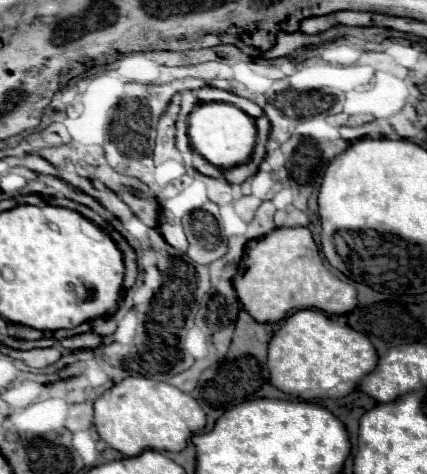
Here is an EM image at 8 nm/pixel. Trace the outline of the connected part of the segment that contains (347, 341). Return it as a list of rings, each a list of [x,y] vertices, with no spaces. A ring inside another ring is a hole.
[[[299,310],[285,320],[269,342],[269,380],[275,388],[299,400],[343,398],[377,364],[377,352],[367,336],[333,322],[319,310]]]

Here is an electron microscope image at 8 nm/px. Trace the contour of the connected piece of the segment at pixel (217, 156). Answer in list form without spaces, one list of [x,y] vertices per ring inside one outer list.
[[[205,102],[197,104],[195,110],[189,114],[189,142],[191,148],[201,154],[205,160],[209,160],[217,168],[233,168],[239,164],[245,164],[253,152],[255,146],[255,118],[245,114],[233,104],[225,102]]]

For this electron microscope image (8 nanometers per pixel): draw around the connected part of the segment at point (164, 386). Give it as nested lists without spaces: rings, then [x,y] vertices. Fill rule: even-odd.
[[[137,376],[117,382],[95,400],[93,424],[99,436],[123,456],[137,456],[143,450],[181,452],[189,438],[205,428],[205,412],[193,396],[181,392],[179,388],[167,382]]]

